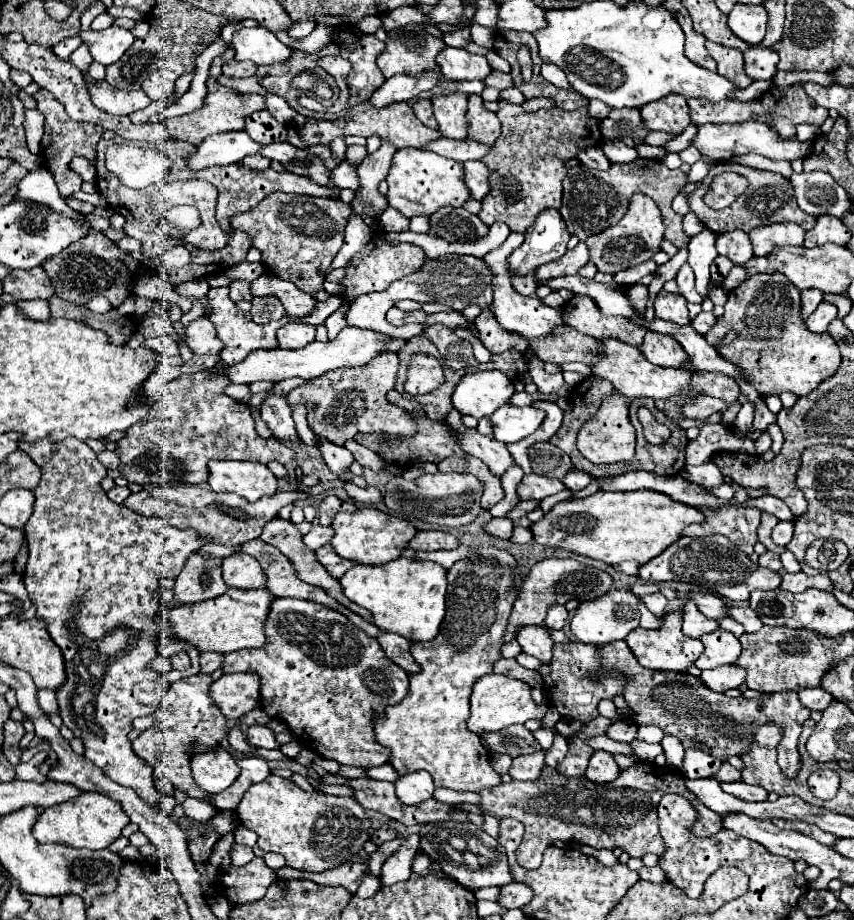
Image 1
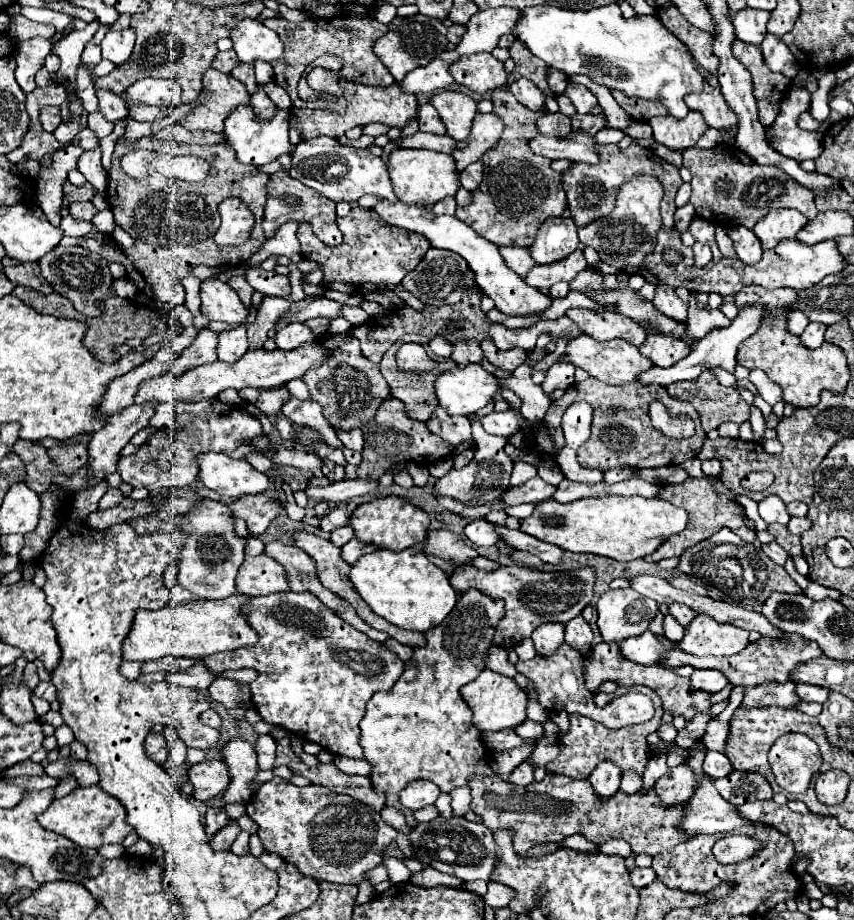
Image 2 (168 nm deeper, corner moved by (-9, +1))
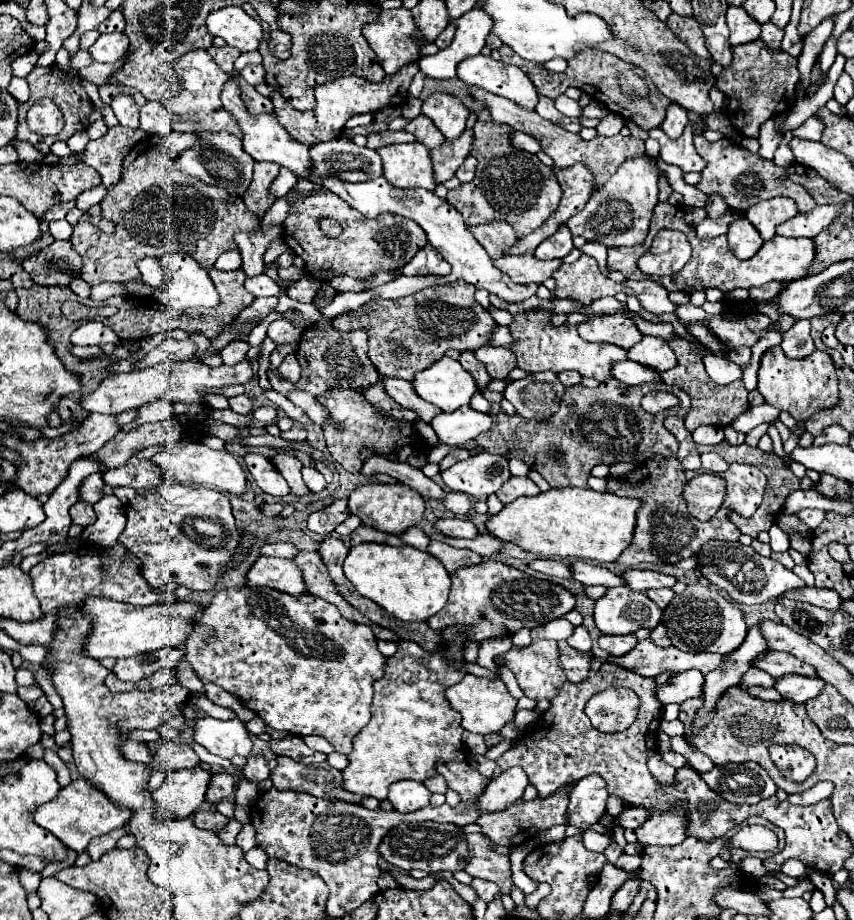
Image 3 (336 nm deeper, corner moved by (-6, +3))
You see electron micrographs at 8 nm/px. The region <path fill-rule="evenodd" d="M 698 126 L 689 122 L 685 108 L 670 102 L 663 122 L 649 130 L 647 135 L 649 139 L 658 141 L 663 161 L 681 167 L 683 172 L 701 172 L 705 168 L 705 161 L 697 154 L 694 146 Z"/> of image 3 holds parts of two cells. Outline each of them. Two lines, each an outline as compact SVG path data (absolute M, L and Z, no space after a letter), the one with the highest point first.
M670 102L667 106L666 117L660 124L660 129L671 138L678 138L689 124L688 112L678 103Z
M690 122L678 138L668 137L660 126L649 130L647 135L649 139L658 141L663 161L681 167L683 172L701 172L705 168L705 161L697 154L694 146L698 126Z

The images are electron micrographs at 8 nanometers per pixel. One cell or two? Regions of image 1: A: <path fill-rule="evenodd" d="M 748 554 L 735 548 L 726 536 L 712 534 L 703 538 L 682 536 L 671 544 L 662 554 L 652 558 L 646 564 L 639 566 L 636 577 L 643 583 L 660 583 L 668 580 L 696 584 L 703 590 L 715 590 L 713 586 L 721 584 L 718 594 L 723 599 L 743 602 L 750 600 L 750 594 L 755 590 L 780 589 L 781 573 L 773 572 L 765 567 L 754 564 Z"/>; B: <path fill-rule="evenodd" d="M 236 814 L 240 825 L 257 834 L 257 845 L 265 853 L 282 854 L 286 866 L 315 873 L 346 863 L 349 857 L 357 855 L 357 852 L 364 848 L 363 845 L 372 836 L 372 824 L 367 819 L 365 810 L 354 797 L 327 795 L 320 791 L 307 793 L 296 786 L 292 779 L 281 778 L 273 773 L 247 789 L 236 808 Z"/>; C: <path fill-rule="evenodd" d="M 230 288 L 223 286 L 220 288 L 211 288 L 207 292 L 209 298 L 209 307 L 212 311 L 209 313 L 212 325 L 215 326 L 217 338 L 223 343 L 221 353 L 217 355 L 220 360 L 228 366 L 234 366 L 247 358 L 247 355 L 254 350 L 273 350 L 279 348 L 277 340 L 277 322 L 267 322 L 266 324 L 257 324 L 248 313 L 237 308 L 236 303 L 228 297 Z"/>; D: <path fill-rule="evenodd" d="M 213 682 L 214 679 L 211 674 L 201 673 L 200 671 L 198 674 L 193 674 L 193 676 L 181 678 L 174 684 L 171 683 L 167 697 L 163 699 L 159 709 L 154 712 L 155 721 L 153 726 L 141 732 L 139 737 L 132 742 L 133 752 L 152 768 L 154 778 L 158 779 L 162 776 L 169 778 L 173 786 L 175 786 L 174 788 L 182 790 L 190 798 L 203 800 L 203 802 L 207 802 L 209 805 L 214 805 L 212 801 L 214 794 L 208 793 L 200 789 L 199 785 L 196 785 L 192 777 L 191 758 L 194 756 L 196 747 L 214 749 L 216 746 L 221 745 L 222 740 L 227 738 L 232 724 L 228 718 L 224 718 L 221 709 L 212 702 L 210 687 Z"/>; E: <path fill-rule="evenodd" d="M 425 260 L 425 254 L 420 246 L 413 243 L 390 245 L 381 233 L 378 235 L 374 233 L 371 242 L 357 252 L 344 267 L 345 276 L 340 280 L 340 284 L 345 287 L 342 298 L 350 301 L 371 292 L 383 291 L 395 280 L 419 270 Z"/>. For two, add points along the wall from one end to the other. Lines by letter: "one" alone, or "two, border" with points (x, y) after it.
A: one
B: one
C: one
D: one
E: one

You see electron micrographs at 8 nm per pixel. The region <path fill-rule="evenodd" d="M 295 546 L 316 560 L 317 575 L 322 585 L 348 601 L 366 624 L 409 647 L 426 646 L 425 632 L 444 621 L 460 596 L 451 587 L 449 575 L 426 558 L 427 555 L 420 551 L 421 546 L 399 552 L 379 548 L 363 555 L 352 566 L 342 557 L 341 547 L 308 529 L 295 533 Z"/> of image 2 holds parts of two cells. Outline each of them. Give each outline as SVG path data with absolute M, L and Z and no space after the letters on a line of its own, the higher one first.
M308 529L295 533L295 546L300 547L300 549L304 550L305 553L308 553L308 555L316 560L317 575L322 582L322 585L324 585L329 591L332 591L332 593L337 593L342 599L348 601L348 603L354 607L354 610L356 610L356 614L358 614L366 624L377 629L377 631L388 633L389 638L394 638L399 643L408 645L409 647L415 648L427 645L425 633L412 632L410 630L401 629L401 627L397 627L397 625L392 625L392 623L385 621L383 617L377 616L376 613L365 604L364 599L362 599L360 594L357 593L356 589L353 588L352 583L350 582L349 574L351 572L351 565L349 565L348 562L344 560L344 557L342 557L341 547L333 545L329 538L325 539L324 537L314 535L309 532Z
M421 546L395 552L379 548L360 557L351 566L350 582L365 604L388 623L412 632L428 632L440 625L459 599L449 583L449 575L428 560Z

